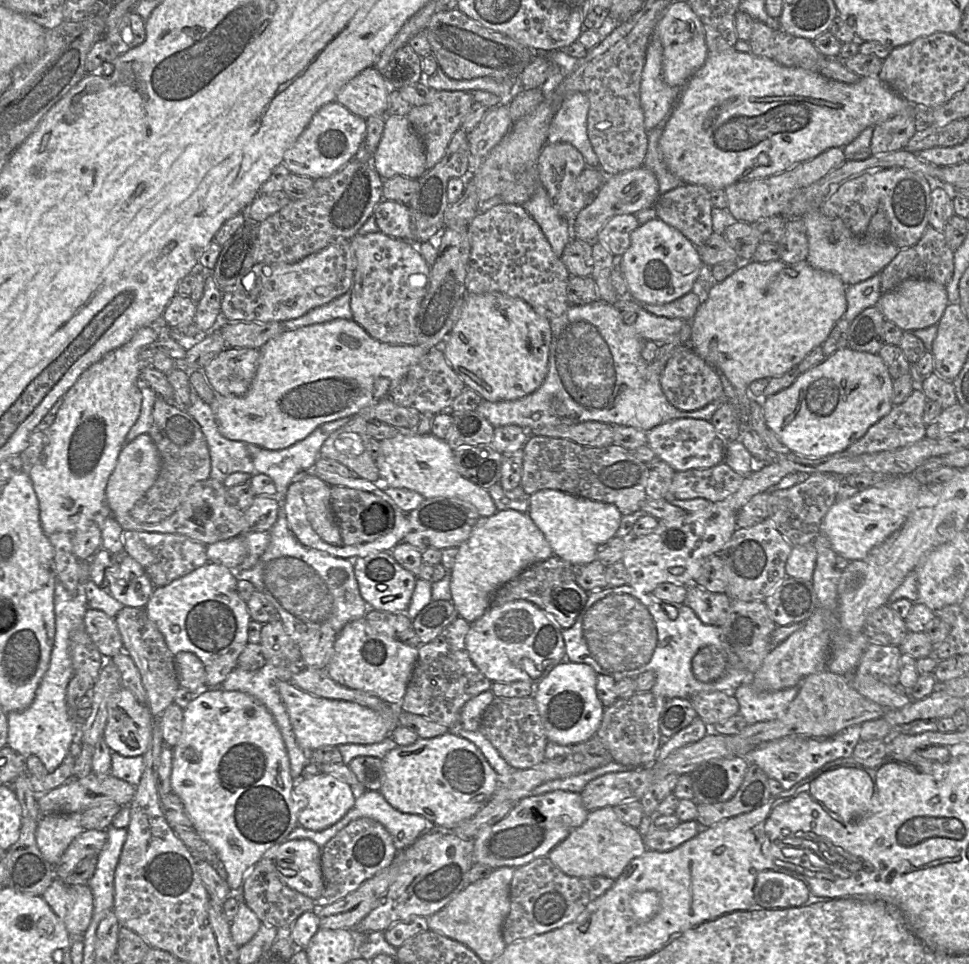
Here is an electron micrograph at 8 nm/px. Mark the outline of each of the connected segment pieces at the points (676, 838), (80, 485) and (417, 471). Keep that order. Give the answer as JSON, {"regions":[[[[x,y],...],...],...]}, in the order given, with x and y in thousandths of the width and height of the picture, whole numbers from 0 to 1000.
{"regions":[[[[719,851],[703,853],[692,861],[678,861],[673,853],[669,864],[663,870],[668,881],[687,884],[716,869],[722,861]]],[[[166,335],[142,341],[130,357],[116,363],[90,382],[67,408],[55,439],[44,447],[46,459],[43,471],[30,495],[40,522],[42,547],[47,555],[57,552],[75,554],[79,550],[88,550],[89,546],[98,541],[100,533],[109,524],[108,507],[111,497],[129,462],[130,452],[144,428],[144,402],[148,398],[144,384],[148,379],[143,374],[143,366],[165,351],[165,340]]],[[[413,447],[408,452],[392,457],[391,472],[387,477],[391,496],[398,498],[405,506],[419,506],[428,509],[438,517],[470,517],[490,525],[495,536],[504,536],[513,531],[513,527],[504,509],[488,502],[472,489],[469,478],[469,467],[463,461],[449,453],[446,449],[433,451],[425,447]]]]}

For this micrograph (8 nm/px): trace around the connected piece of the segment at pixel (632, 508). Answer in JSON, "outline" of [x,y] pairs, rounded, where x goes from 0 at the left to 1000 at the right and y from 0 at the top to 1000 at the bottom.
{"outline":[[[546,451],[540,464],[540,488],[537,504],[548,513],[556,508],[577,508],[592,515],[634,524],[642,534],[650,534],[663,525],[668,517],[666,510],[669,489],[667,480],[659,477],[651,467],[636,462],[610,464],[576,453]]]}

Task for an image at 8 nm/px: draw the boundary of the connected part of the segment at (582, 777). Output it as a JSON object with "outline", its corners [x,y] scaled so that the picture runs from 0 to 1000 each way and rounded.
{"outline":[[[631,790],[626,795],[619,795],[603,803],[591,804],[584,807],[562,811],[551,817],[548,821],[547,825],[544,827],[561,824],[572,820],[583,820],[599,823],[606,814],[606,812],[622,804],[623,802],[628,800],[642,801],[647,800],[648,798],[649,798],[648,796],[641,795],[640,793],[637,793],[637,790]]]}

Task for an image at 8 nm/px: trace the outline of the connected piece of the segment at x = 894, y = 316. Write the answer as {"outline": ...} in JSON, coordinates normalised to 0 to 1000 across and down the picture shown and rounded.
{"outline":[[[939,288],[911,304],[904,317],[913,332],[922,334],[933,344],[940,344],[968,336],[978,315],[976,296],[958,289]]]}

